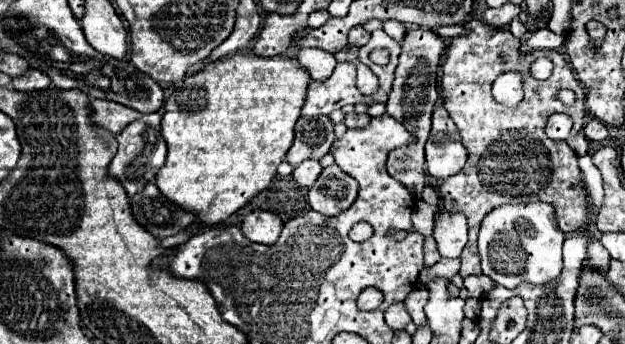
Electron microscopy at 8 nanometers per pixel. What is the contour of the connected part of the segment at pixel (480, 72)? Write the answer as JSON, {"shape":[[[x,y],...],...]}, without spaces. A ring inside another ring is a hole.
{"shape":[[[481,19],[467,21],[465,29],[467,33],[453,37],[445,49],[441,97],[461,133],[469,159],[457,175],[447,177],[439,187],[443,207],[465,213],[469,221],[469,241],[461,253],[461,277],[481,273],[477,231],[483,217],[503,203],[545,201],[555,207],[563,233],[589,229],[589,199],[585,187],[581,189],[583,179],[577,167],[577,155],[565,141],[553,141],[545,135],[547,119],[553,113],[567,113],[573,119],[573,133],[579,133],[585,123],[585,93],[571,65],[557,51],[531,51],[521,55],[521,43],[509,29],[489,29]],[[537,57],[549,57],[555,65],[551,77],[545,81],[535,81],[529,75],[529,65]],[[507,71],[521,73],[523,101],[517,107],[499,105],[491,95],[493,81]],[[561,89],[575,91],[577,101],[573,107],[565,107],[557,101],[557,91]]]}

